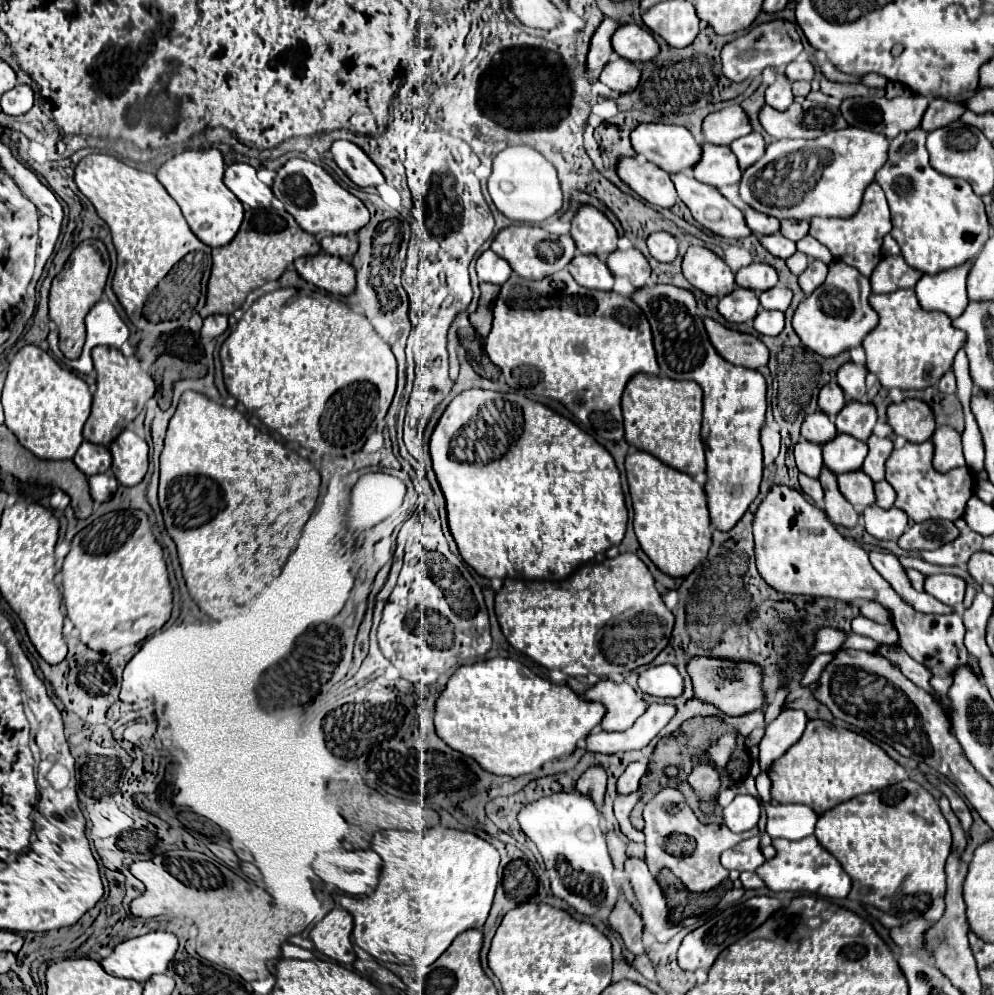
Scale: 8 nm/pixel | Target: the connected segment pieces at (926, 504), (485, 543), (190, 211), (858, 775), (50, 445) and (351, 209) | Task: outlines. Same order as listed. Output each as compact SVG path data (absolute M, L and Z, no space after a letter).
M905 442L905 446L895 448L885 464L887 472L887 482L893 486L897 492L895 506L905 510L907 516L915 522L925 522L931 518L943 518L943 520L957 520L965 512L967 500L973 496L975 488L975 478L973 472L963 466L963 468L953 468L951 472L937 472L933 468L933 442Z
M481 388L465 390L459 396L455 396L451 400L451 404L445 408L441 420L437 422L437 426L431 434L429 452L431 452L431 460L433 460L433 472L443 490L443 496L445 496L451 536L455 538L463 560L485 578L563 580L571 572L575 572L577 566L595 558L595 554L601 554L601 552L609 550L611 546L619 546L625 536L627 508L625 508L625 496L621 490L621 480L619 480L619 470L615 466L615 460L593 436L589 436L577 424L559 416L557 412L553 412L551 408L547 408L539 402L533 402L519 394L503 394L503 392L491 392L491 390L481 390Z
M217 148L185 150L169 158L157 170L157 180L165 186L169 196L179 204L191 232L211 248L229 244L243 222L243 204L223 184L223 172L225 172L225 162Z
M809 720L803 736L771 764L769 778L773 782L775 802L805 804L821 814L857 794L881 790L909 776L903 766L885 754L885 750L861 734L837 728L825 720Z
M23 346L9 364L3 388L5 426L37 458L67 460L73 458L83 442L83 424L91 412L91 392L73 372L61 368L39 346Z
M303 158L287 160L279 170L271 186L275 198L279 198L285 210L295 218L295 222L309 234L351 234L359 232L369 222L369 210L365 204L343 190L319 164Z

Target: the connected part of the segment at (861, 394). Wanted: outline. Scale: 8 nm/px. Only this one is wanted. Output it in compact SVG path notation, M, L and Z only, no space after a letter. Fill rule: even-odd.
M845 362L839 372L837 372L837 382L843 388L843 392L853 398L853 400L863 400L867 394L865 388L865 376L867 368L865 364L855 364L855 362Z

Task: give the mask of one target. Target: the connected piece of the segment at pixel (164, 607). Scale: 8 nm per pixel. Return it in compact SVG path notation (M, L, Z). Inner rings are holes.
M119 510L109 512L89 526L79 530L71 542L71 550L65 556L63 568L63 602L67 616L71 618L79 640L101 654L111 654L123 646L139 644L155 630L159 630L171 616L173 590L169 584L167 566L163 560L163 550L151 534L151 524L147 514L141 510Z

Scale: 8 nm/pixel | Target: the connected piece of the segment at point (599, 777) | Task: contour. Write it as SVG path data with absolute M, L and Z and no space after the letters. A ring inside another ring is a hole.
M591 766L579 780L577 780L577 786L575 790L589 796L597 808L603 806L603 796L605 796L605 784L607 784L607 774L597 768L597 766Z

